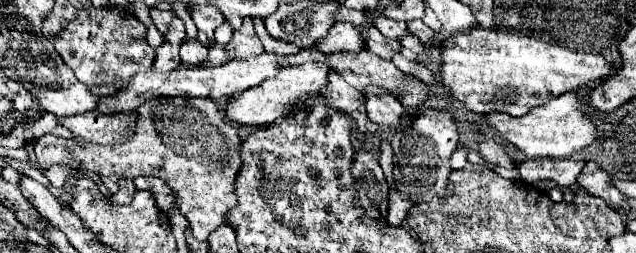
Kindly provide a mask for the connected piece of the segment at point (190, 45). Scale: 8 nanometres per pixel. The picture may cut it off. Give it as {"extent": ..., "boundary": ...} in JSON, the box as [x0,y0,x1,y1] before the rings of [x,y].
{"extent":[181,39,207,69],"boundary":[[[185,39],[181,45],[181,69],[195,69],[207,65],[207,47],[199,41]]]}

